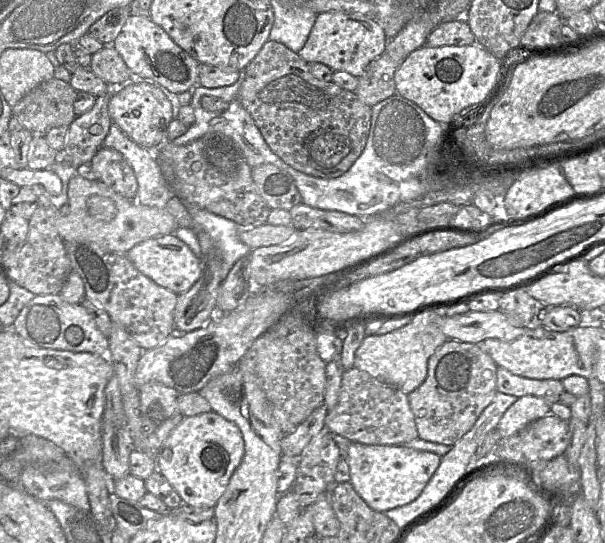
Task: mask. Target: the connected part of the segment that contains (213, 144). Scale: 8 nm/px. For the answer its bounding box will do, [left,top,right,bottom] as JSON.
[157,133,271,227]

